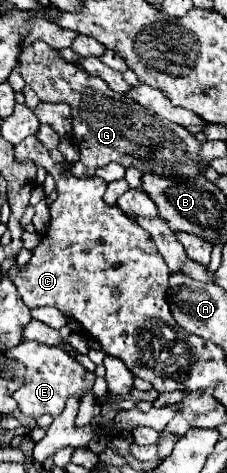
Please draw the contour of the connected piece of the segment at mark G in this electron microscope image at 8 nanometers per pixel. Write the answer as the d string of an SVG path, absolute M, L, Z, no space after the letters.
M34 44L22 48L18 72L32 86L42 102L68 104L72 108L72 134L80 148L80 158L70 164L70 172L78 178L94 176L96 168L116 162L124 168L138 168L140 172L152 172L164 178L192 178L202 176L210 162L200 164L202 144L184 126L178 126L150 108L140 106L126 94L118 94L106 88L102 78L86 74L76 64L60 58L60 54L48 44Z

